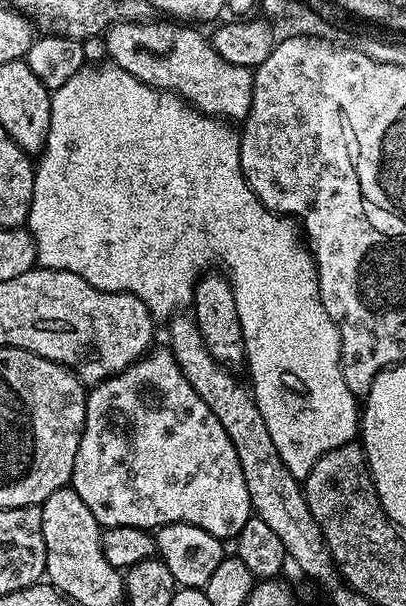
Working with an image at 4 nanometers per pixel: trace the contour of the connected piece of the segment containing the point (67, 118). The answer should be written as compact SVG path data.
M111 64L85 65L83 70L70 76L70 80L62 84L62 88L51 91L51 96L50 132L34 166L34 192L26 223L26 229L32 234L36 245L37 263L46 270L74 272L82 276L86 284L94 284L94 288L99 290L138 296L138 300L146 304L146 308L156 320L167 320L181 308L191 307L192 294L196 291L196 283L202 272L209 268L222 268L228 281L232 283L234 304L238 304L238 320L242 320L246 371L248 370L249 376L252 377L250 389L256 397L258 412L262 412L262 420L266 420L266 429L270 432L270 440L274 440L274 448L278 448L278 456L282 456L282 464L290 468L294 477L301 480L307 478L314 464L318 464L318 460L322 460L326 452L357 437L362 410L358 405L357 395L352 394L350 388L346 388L346 380L340 371L340 337L334 320L330 320L330 312L326 312L322 304L316 259L313 258L311 249L302 241L297 223L283 214L267 210L262 200L258 200L258 196L248 187L248 181L245 180L240 167L239 133L235 129L232 131L227 121L195 110L172 91L156 90L142 80L130 76L130 72Z

